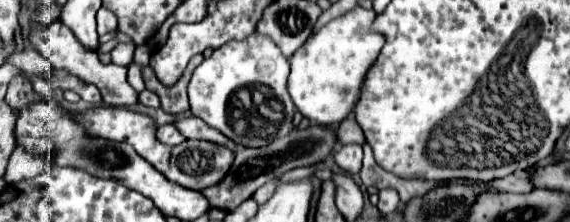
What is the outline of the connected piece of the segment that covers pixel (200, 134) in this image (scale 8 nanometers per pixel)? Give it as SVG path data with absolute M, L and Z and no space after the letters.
M183 117L183 119L177 119L173 121L173 125L177 125L177 129L181 131L181 135L185 139L205 139L205 141L213 141L213 143L219 143L219 145L227 145L229 149L235 149L233 141L227 139L223 133L219 133L217 129L209 127L203 119L197 119L197 117Z

